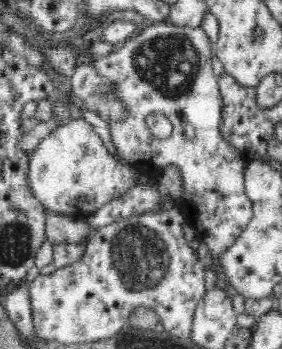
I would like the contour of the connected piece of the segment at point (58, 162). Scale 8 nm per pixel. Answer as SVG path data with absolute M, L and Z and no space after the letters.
M81 117L66 121L40 140L30 156L30 188L45 209L54 213L84 219L103 205L120 199L133 185L139 173L133 165L113 158L91 123Z

